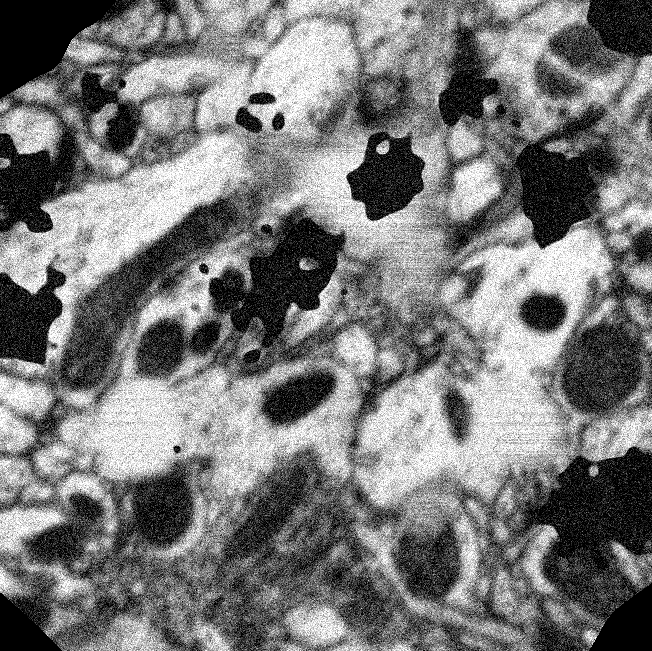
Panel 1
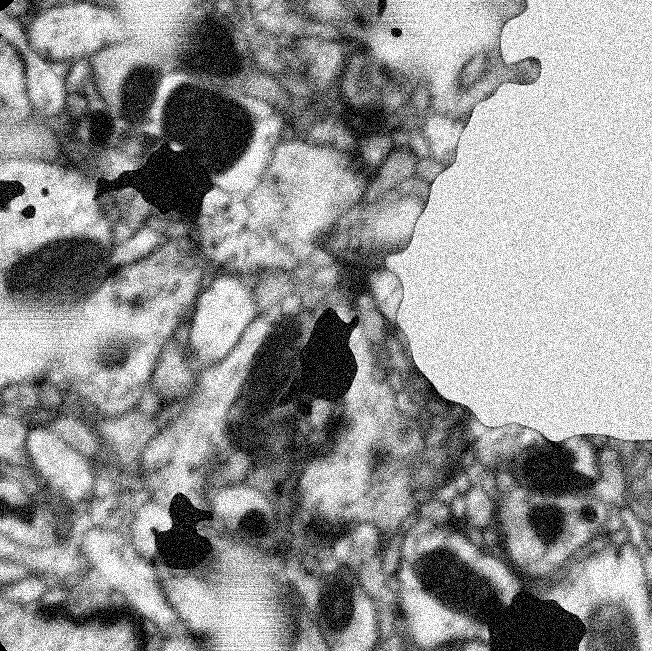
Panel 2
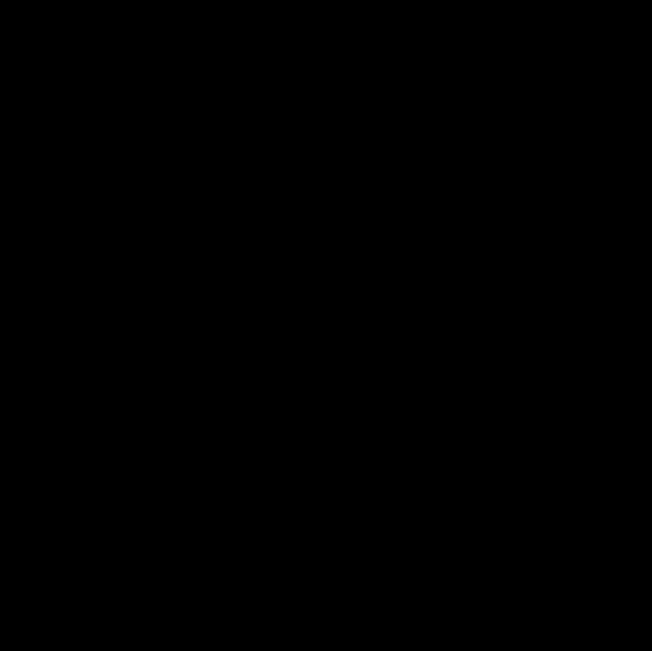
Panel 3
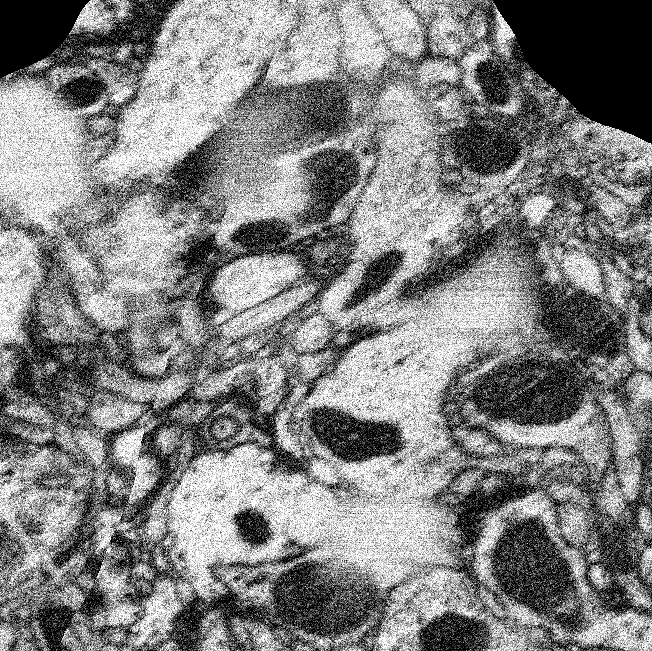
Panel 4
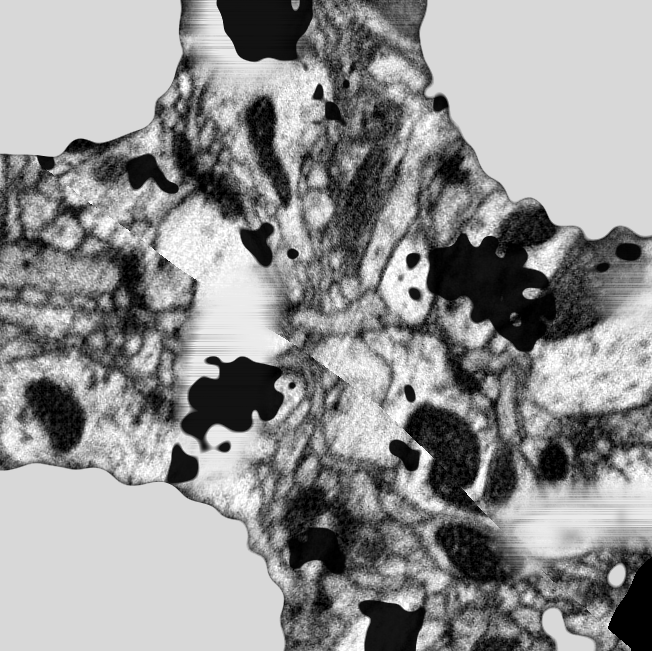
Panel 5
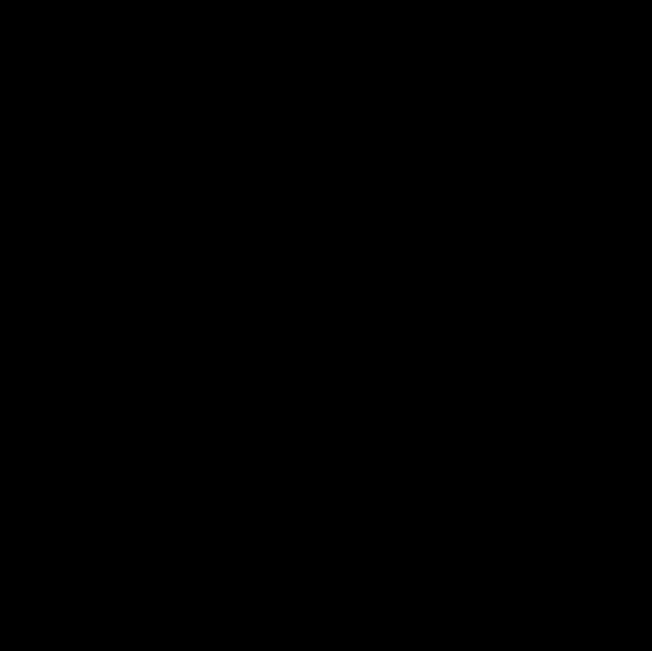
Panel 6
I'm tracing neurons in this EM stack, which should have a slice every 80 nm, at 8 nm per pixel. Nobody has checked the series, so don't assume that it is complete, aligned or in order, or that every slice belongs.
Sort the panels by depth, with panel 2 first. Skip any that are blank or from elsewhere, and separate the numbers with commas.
2, 5, 4, 1

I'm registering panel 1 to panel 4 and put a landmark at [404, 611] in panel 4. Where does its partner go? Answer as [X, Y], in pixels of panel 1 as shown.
[610, 437]

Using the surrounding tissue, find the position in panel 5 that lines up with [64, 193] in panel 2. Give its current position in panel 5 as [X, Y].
[579, 381]

